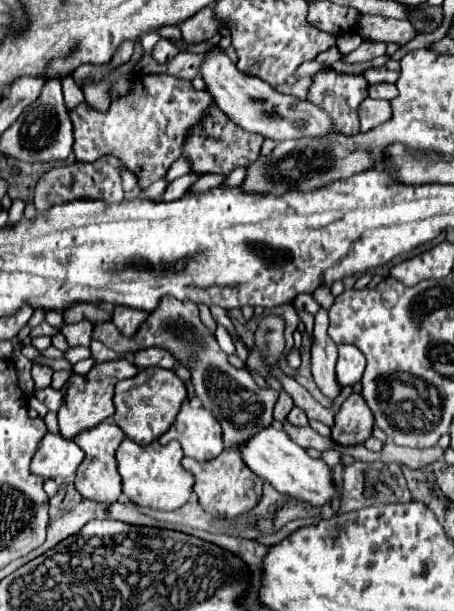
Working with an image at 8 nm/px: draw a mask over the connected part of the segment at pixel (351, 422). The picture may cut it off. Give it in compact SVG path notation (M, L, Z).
M351 394L341 410L335 414L335 424L331 438L339 446L357 446L363 444L373 430L373 414L361 394Z

